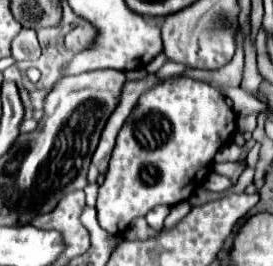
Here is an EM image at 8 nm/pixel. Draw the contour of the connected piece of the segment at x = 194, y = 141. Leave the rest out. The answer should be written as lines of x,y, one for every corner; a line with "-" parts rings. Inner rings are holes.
172,78
168,82
158,82
158,86
152,86
142,94
136,108
124,122
122,130
118,132
116,146
110,158
110,168
104,176
104,182
98,190
96,210
98,210
98,222
108,234
122,234
130,222
138,216
146,216
152,208
158,204
176,206
182,200
188,200
190,194
202,186
206,180
212,160
216,152
232,140
236,132
236,114
226,104
226,96
222,96
216,88
192,80
192,78

